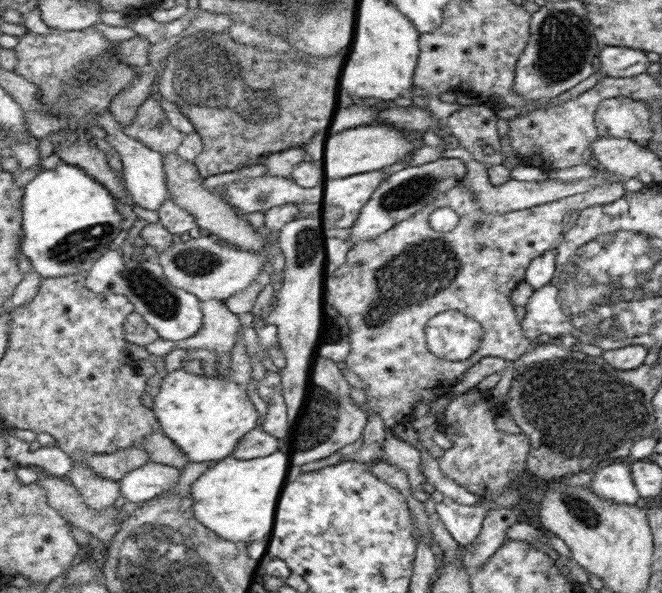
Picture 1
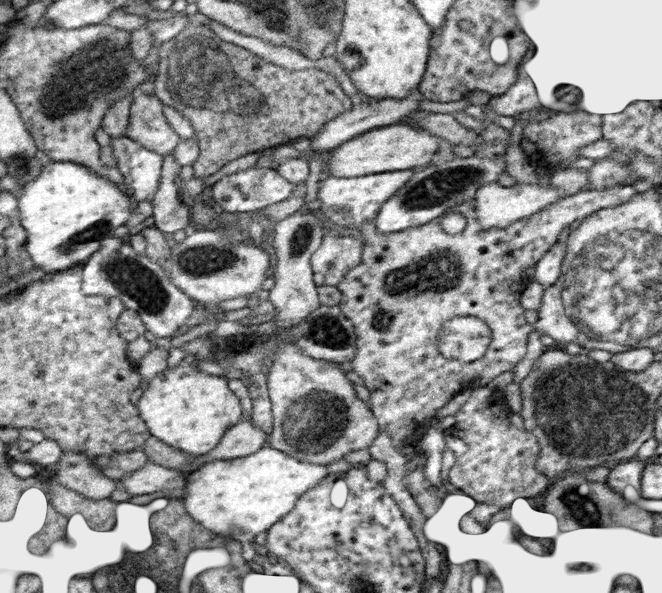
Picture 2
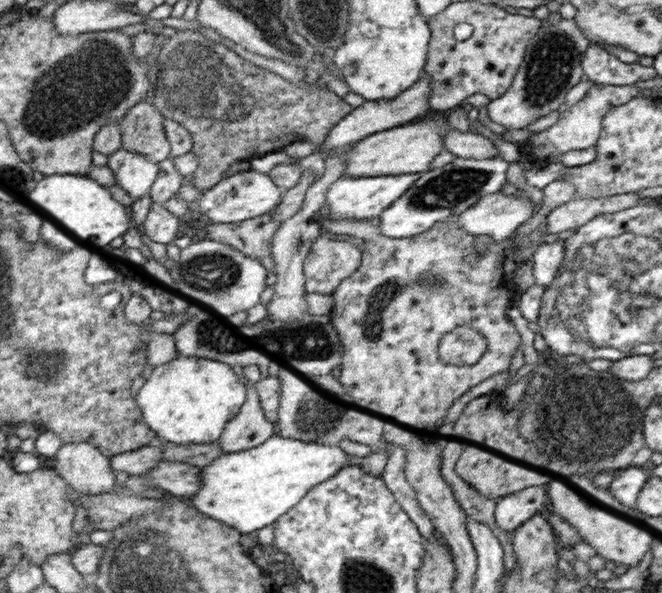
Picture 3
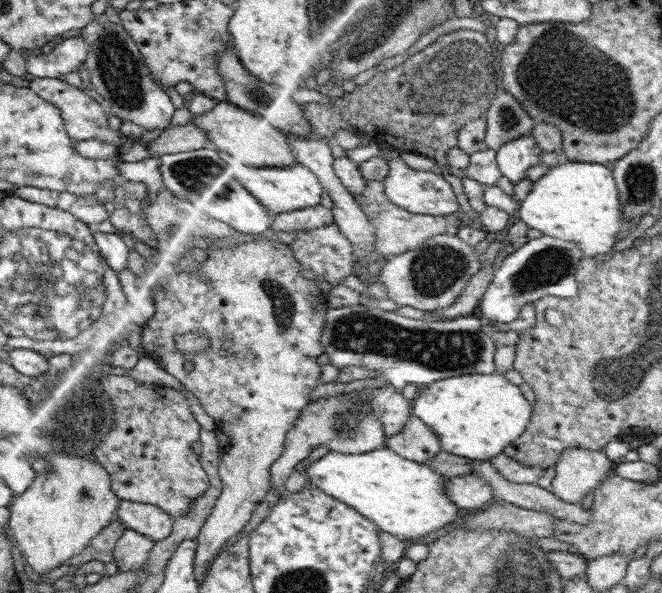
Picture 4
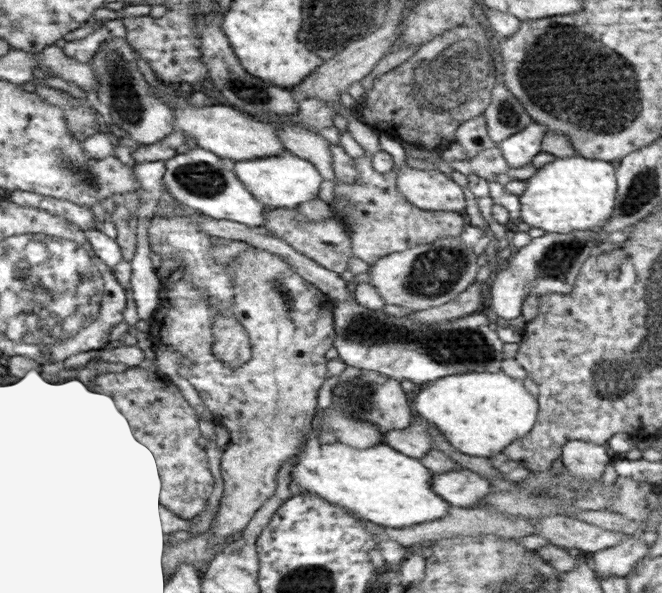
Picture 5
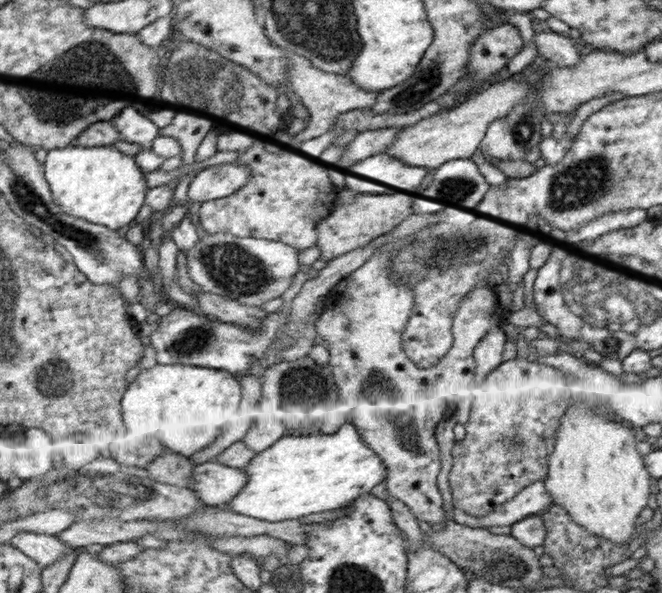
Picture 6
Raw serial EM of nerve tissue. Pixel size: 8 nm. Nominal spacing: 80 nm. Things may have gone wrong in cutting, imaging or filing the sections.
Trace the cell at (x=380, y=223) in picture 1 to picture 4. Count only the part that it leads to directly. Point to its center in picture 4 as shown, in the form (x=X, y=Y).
(x=201, y=176)

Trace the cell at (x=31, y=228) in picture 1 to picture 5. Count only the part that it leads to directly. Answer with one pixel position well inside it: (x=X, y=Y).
(x=571, y=194)

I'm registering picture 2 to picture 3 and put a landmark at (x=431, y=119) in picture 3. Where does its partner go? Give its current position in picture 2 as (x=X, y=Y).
(x=434, y=114)

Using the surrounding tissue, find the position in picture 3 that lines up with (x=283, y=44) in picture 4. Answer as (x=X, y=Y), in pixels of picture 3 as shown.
(x=378, y=52)

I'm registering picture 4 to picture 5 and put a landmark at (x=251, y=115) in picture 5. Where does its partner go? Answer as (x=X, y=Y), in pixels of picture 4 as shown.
(x=255, y=113)

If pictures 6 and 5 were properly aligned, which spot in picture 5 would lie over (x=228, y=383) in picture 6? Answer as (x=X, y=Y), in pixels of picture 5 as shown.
(x=432, y=390)

